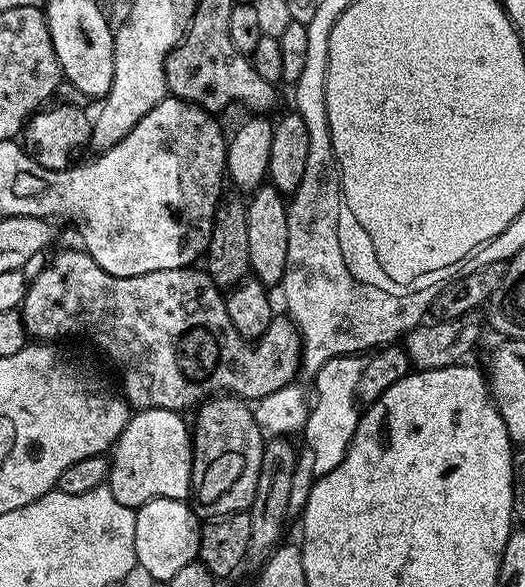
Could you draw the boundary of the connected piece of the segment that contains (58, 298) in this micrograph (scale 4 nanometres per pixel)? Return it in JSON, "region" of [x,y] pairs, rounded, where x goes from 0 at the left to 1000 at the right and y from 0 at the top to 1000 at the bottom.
{"region":[[[130,422],[124,429],[109,433],[101,443],[93,441],[74,465],[59,472],[53,492],[46,503],[46,514],[34,530],[38,545],[46,550],[48,567],[69,583],[107,583],[112,572],[170,572],[202,605],[213,612],[217,625],[229,632],[229,654],[232,673],[253,697],[314,695],[349,704],[350,695],[371,697],[383,685],[398,680],[406,671],[440,671],[457,676],[467,685],[491,685],[549,654],[558,652],[573,639],[571,610],[579,603],[579,586],[571,579],[571,566],[564,559],[554,538],[547,535],[520,537],[514,555],[507,555],[507,569],[499,569],[484,583],[453,583],[446,549],[438,549],[438,535],[427,525],[429,506],[421,492],[396,472],[396,465],[373,453],[333,457],[331,460],[293,460],[286,467],[263,467],[248,474],[225,474],[217,467],[202,467],[179,446],[179,440],[158,426]]]}

